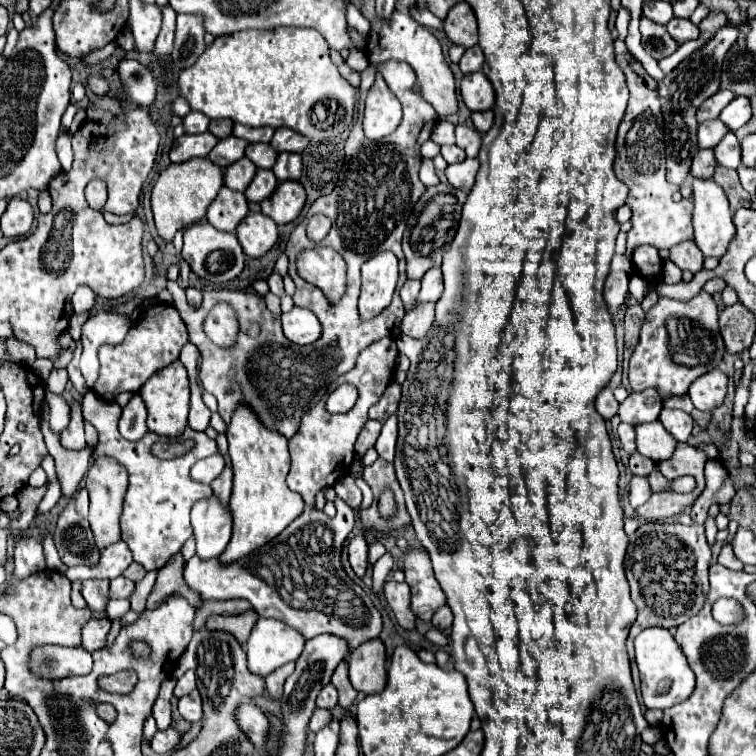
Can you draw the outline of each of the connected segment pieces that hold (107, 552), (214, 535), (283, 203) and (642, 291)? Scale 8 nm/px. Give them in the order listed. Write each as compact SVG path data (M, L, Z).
M118 540L110 546L106 546L102 550L102 558L98 562L98 566L94 568L86 568L86 566L78 566L78 568L68 568L66 576L74 582L74 580L86 580L86 578L118 578L132 562L132 552L128 548L128 544L124 540Z
M212 496L194 504L192 528L196 538L196 554L202 560L220 558L230 542L232 518L230 512Z
M278 182L272 196L262 200L262 214L270 216L276 224L288 224L298 218L306 202L306 190L300 182Z
M632 274L630 278L630 296L634 296L638 302L642 302L642 298L650 292L650 286L646 286L642 282L642 278L638 278L638 274Z

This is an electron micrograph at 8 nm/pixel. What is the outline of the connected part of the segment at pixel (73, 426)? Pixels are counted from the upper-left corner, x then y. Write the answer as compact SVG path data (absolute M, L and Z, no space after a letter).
M72 400L70 402L70 424L60 436L60 444L64 448L82 450L86 446L84 442L84 418L82 418L82 402Z

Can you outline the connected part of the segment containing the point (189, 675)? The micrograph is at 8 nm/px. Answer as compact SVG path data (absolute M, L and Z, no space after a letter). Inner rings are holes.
M188 670L176 684L176 690L174 690L174 696L176 698L182 698L186 694L190 694L192 690L196 688L196 672L194 670Z

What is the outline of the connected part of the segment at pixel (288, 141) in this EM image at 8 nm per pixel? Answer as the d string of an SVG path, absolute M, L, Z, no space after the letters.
M278 128L270 140L270 146L276 152L302 152L308 146L308 138L290 130L290 128Z

